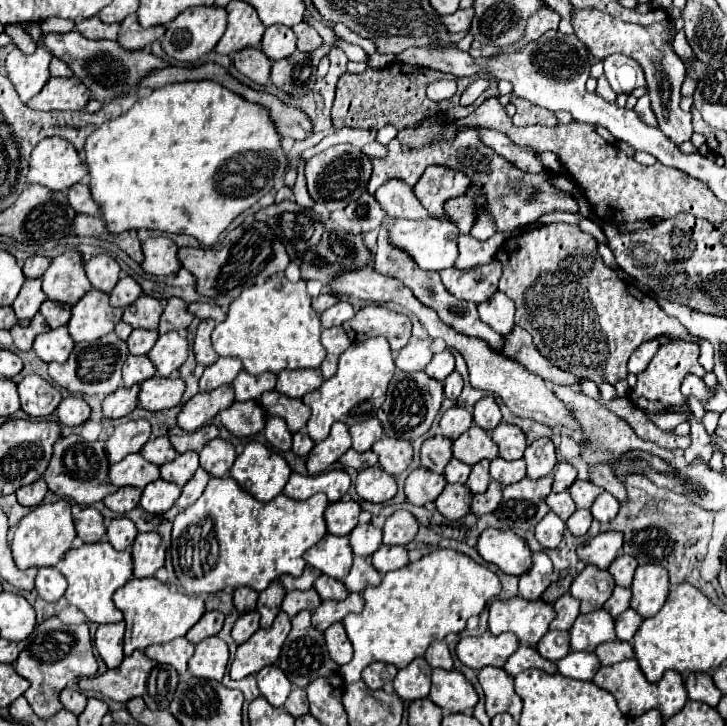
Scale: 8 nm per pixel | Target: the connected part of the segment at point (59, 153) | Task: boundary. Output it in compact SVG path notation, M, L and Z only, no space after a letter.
M47 137L31 153L27 183L37 183L51 191L67 191L85 175L87 167L75 147L65 139Z

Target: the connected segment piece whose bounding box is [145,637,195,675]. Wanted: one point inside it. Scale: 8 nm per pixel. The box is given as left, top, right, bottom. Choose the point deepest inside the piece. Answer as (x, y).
(174, 653)

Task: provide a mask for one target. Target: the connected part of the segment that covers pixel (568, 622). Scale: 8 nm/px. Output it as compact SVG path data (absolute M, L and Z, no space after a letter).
M565 593L563 597L559 597L559 599L553 603L553 607L555 607L557 617L551 621L549 629L563 629L563 631L571 629L573 621L575 621L577 615L579 615L579 603L577 603L577 599L573 599L569 593Z

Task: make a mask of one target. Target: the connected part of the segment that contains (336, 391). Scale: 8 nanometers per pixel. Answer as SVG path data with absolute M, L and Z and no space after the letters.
M371 337L359 343L351 343L339 357L337 375L327 379L315 391L315 395L307 393L303 397L303 401L311 407L311 417L307 421L309 437L317 443L329 435L329 429L335 421L341 421L351 427L353 423L361 423L369 417L375 417L381 403L385 401L385 393L393 377L393 371L395 363L385 337Z

